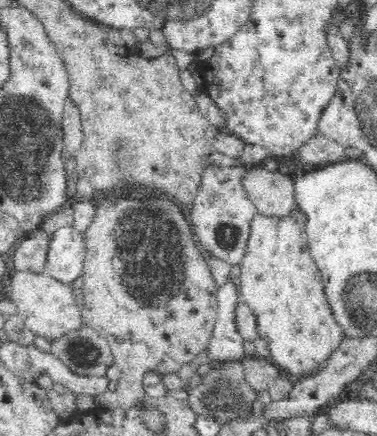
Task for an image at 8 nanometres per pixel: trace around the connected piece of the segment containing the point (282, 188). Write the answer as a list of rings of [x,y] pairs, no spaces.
[[[262,163],[244,167],[240,184],[260,213],[283,215],[294,206],[294,182],[288,175],[266,170]]]

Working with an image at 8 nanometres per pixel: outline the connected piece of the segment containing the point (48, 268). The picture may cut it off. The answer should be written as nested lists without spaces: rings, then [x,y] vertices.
[[[73,226],[56,228],[49,236],[44,272],[70,284],[81,275],[84,251],[82,232]]]

